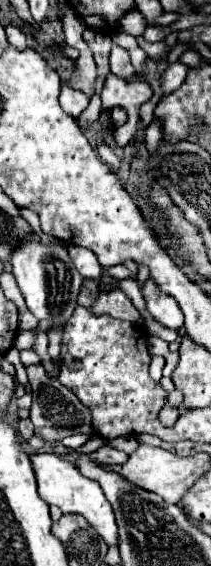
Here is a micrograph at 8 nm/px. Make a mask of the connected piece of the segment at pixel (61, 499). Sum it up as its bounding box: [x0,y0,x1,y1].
[31,453,119,547]

